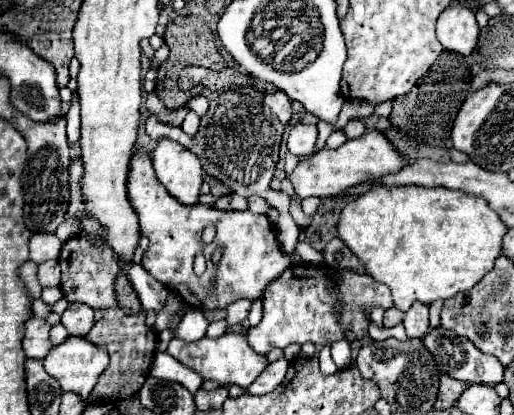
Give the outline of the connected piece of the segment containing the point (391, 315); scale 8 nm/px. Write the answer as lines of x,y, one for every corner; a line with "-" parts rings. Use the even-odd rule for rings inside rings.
391,306
389,310
385,310
385,318
383,318
383,324
387,326
387,328
391,328
391,326
397,326
397,324
401,324
403,322
403,312
399,310
399,308
395,308
395,306

